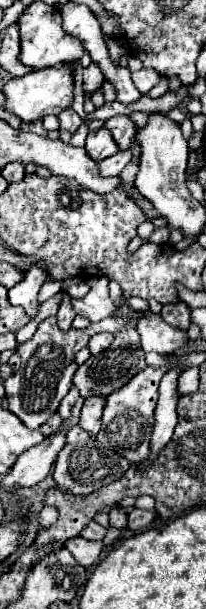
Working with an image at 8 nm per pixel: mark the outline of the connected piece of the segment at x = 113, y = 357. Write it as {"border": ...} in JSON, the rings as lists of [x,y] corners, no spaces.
{"border":[[[120,298],[120,302],[116,304],[116,310],[112,314],[114,318],[128,318],[130,322],[118,330],[114,334],[114,342],[108,350],[104,350],[102,354],[98,356],[90,356],[82,366],[78,366],[76,374],[74,374],[74,386],[78,386],[80,390],[80,396],[82,398],[88,398],[90,394],[102,394],[102,396],[108,396],[112,394],[118,386],[124,386],[126,382],[130,382],[130,378],[134,374],[138,374],[138,370],[142,370],[142,366],[146,366],[144,362],[144,350],[140,348],[140,334],[136,330],[136,312],[128,306],[128,300],[126,298]]]}

